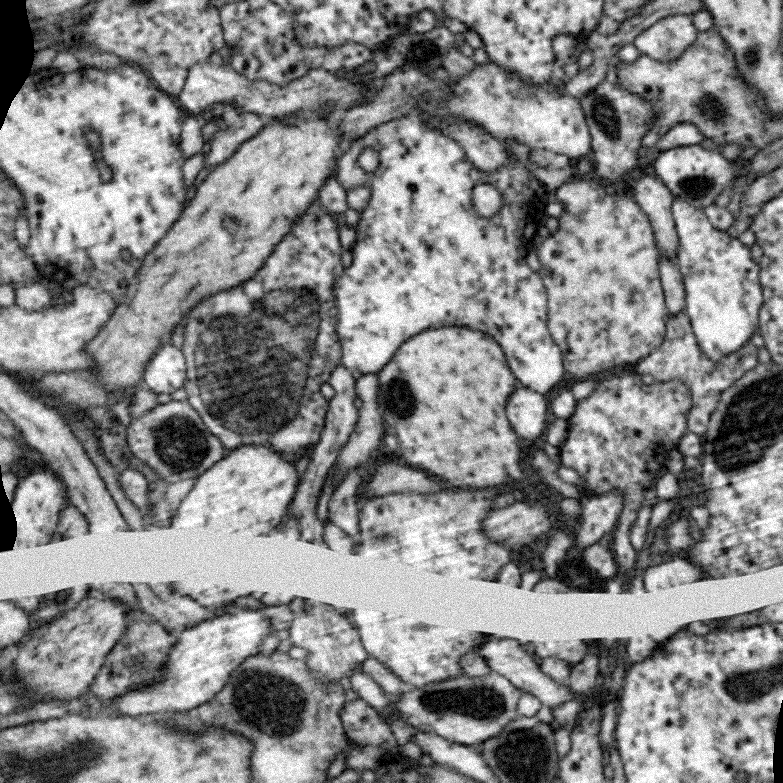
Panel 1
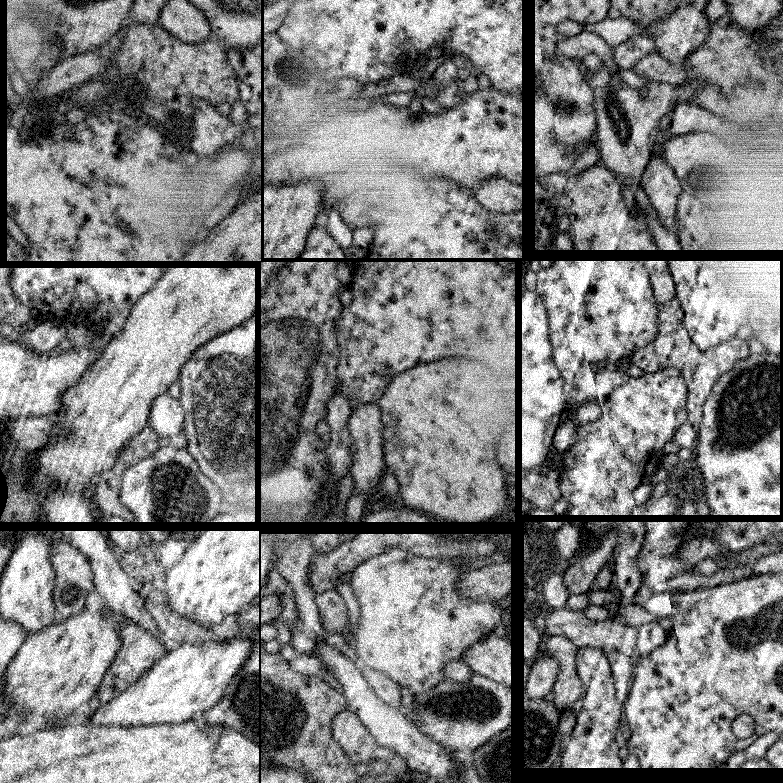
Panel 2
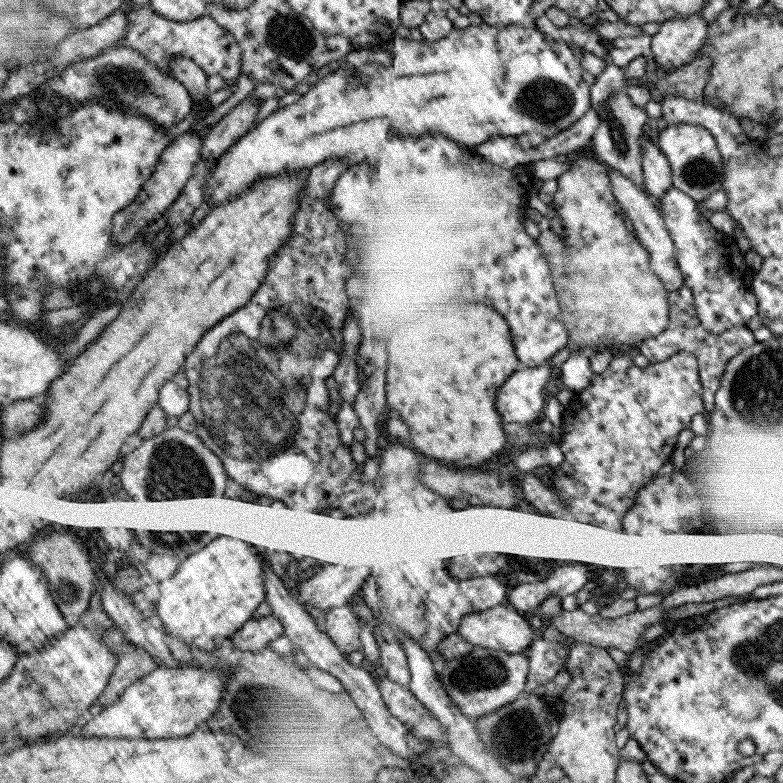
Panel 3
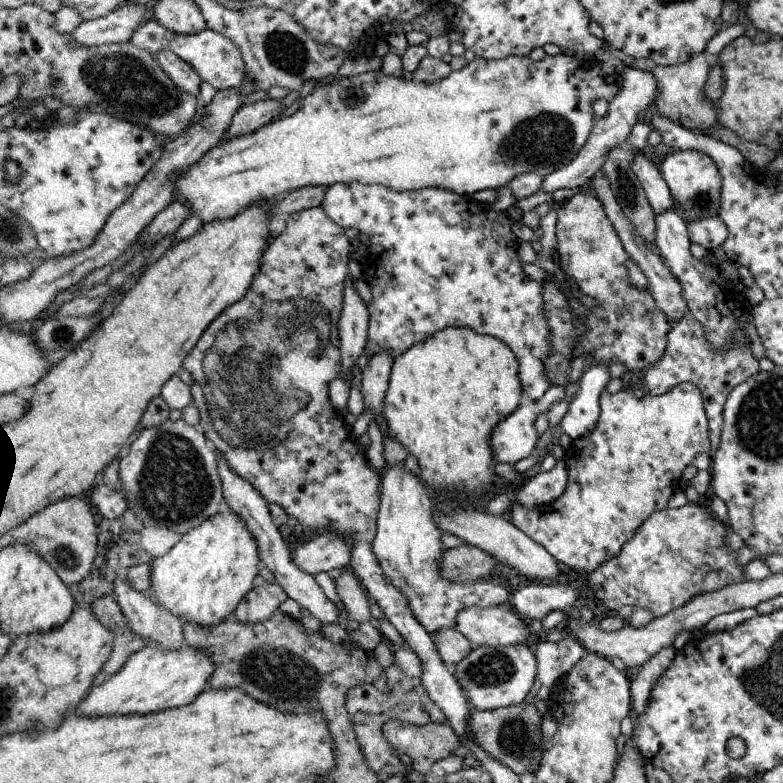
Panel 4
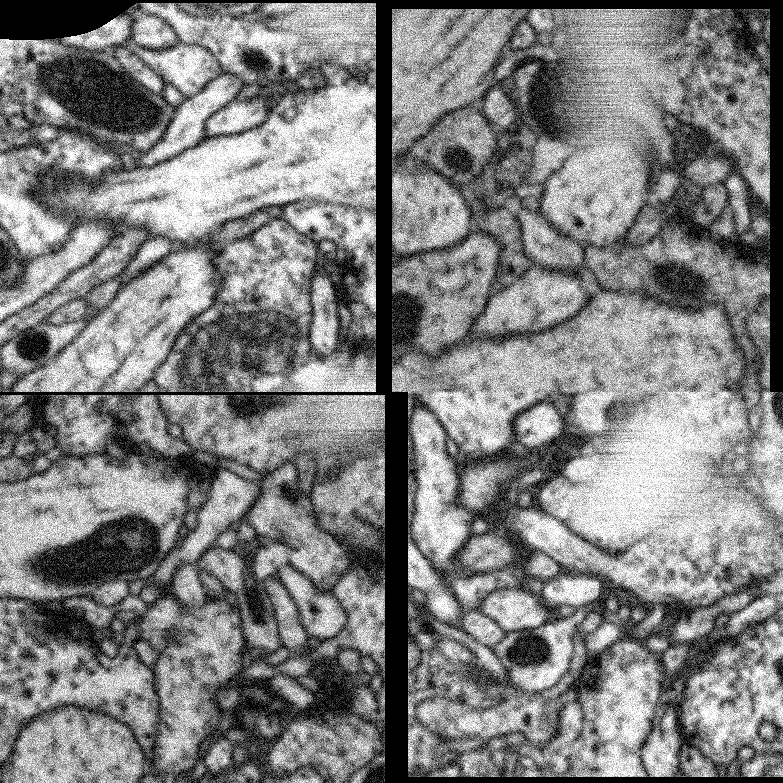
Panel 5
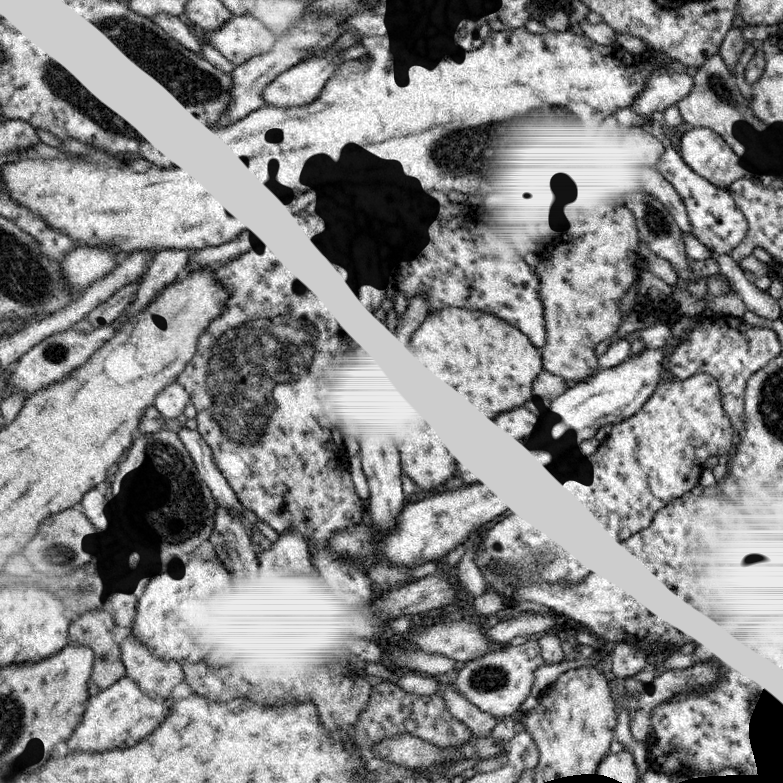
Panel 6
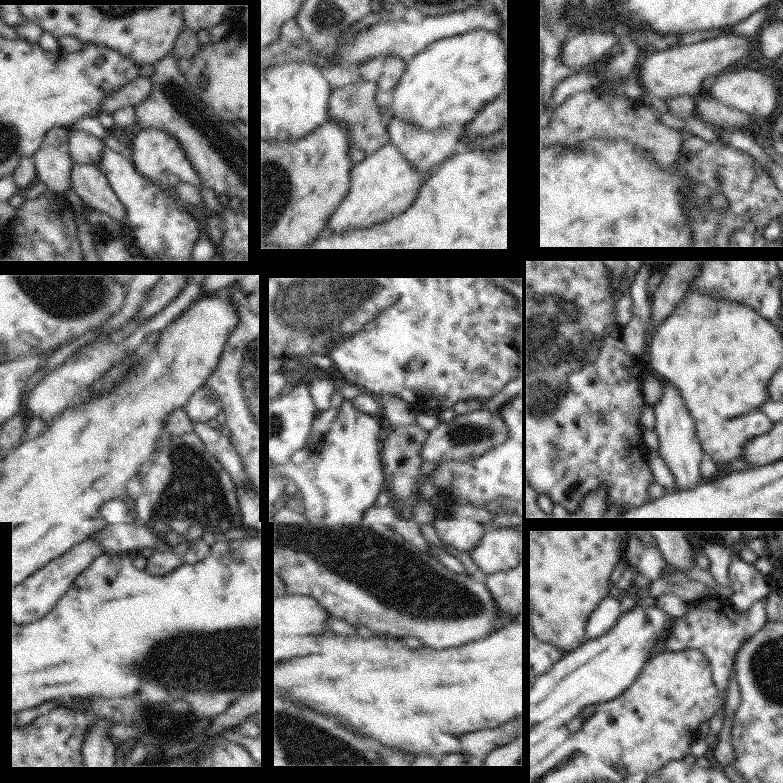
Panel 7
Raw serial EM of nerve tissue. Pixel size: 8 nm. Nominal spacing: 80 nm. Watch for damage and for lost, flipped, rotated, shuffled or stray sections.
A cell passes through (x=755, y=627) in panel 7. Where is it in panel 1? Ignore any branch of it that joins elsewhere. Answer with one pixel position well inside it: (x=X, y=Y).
(x=679, y=358)

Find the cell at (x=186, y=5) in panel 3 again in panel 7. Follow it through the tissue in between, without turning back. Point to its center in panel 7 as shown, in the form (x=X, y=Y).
(x=463, y=532)

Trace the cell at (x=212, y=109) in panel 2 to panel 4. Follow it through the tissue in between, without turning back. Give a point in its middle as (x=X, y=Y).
(x=182, y=73)

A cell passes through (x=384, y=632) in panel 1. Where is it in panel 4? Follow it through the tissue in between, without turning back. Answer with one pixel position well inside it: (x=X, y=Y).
(x=409, y=547)

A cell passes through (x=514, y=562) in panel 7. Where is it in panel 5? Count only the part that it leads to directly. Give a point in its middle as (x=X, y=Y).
(x=191, y=68)

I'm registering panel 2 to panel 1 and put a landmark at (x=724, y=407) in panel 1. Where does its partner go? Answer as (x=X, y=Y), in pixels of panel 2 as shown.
(x=715, y=400)

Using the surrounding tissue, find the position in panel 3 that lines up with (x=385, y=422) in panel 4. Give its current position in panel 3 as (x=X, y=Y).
(x=385, y=389)

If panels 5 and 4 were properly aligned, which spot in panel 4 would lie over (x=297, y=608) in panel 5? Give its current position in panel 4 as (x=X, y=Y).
(x=680, y=223)

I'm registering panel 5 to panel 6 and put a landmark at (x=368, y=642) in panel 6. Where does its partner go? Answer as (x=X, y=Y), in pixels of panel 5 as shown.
(x=419, y=605)

